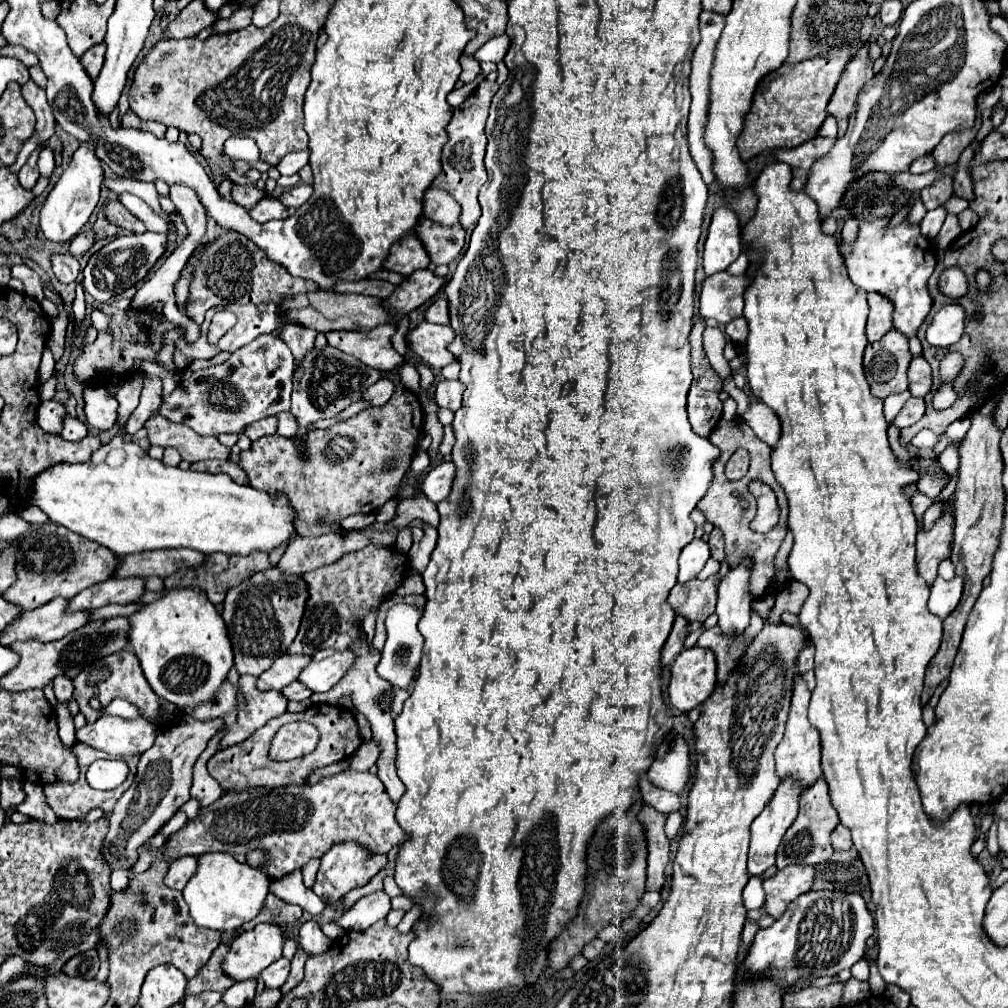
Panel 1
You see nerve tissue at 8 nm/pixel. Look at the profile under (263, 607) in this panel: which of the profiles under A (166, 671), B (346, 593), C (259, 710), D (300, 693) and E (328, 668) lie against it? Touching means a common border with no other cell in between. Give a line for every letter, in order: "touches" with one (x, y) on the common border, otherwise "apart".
A: touches (229, 639)
B: touches (302, 614)
C: touches (249, 674)
D: apart
E: apart

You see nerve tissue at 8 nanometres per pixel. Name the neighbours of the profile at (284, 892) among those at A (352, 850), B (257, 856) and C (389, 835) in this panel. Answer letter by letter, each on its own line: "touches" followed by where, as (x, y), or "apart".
A: touches (318, 897)
B: apart
C: touches (285, 875)

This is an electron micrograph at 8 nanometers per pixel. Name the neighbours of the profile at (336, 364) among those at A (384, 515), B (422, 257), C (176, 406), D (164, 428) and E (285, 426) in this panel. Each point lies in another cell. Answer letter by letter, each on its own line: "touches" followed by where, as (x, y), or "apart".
A: apart
B: apart
C: touches (292, 387)
D: apart
E: touches (298, 423)

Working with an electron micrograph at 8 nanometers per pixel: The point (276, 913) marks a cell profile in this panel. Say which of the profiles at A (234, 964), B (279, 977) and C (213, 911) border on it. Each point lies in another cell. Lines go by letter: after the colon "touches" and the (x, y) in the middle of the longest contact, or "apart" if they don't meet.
A: touches (262, 922)
B: apart
C: touches (259, 912)

